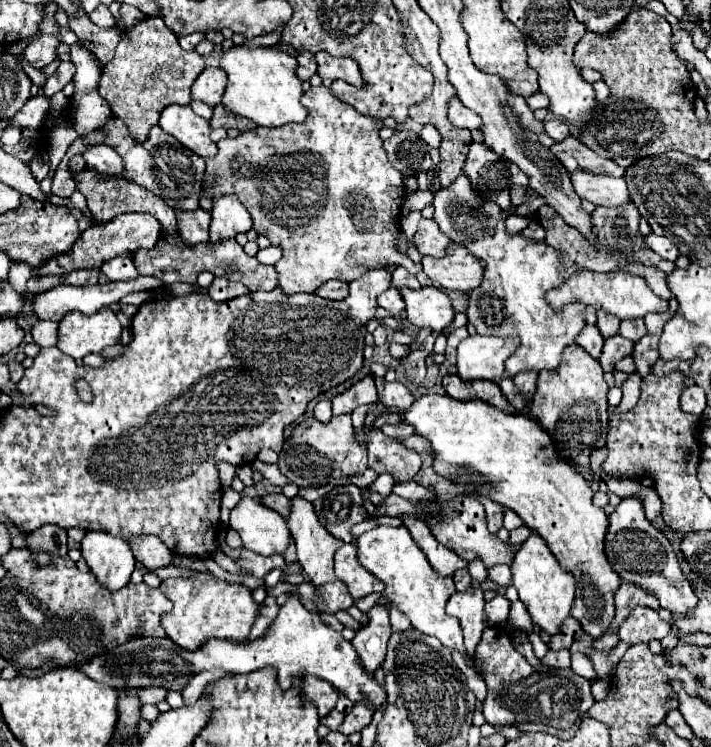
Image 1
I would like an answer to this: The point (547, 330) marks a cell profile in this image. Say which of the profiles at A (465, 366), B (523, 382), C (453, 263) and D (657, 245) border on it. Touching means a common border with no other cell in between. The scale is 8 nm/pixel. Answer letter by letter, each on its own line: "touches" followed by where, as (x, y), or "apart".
A: touches (503, 337)
B: touches (524, 371)
C: touches (478, 258)
D: apart

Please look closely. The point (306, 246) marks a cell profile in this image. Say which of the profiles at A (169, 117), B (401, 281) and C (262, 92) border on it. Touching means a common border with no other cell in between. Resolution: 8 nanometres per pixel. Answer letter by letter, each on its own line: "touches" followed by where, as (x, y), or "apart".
A: touches (215, 154)
B: touches (405, 268)
C: touches (292, 121)

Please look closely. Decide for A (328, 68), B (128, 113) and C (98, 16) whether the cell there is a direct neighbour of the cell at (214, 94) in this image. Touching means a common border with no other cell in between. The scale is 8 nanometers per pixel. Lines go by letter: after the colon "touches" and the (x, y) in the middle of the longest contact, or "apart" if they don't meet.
A: apart
B: touches (193, 82)
C: apart

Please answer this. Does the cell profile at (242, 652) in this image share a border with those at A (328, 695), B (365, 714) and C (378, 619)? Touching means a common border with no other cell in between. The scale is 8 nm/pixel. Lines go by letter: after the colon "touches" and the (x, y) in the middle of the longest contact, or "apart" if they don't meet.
A: touches (324, 680)
B: touches (365, 703)
C: touches (360, 657)

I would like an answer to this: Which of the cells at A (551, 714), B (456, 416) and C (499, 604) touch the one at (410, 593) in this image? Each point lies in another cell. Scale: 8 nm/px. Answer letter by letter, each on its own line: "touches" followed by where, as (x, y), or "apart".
A: touches (478, 663)
B: apart
C: apart

